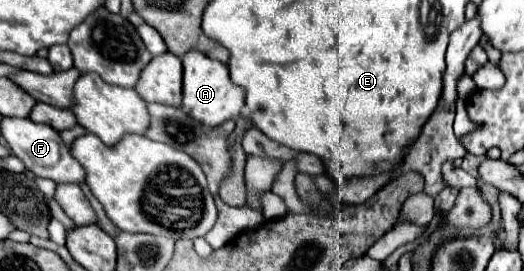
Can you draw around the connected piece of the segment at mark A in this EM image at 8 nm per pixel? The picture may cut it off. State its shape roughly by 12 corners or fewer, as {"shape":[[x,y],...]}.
{"shape":[[183,57],[183,109],[215,127],[243,111],[227,65]]}

